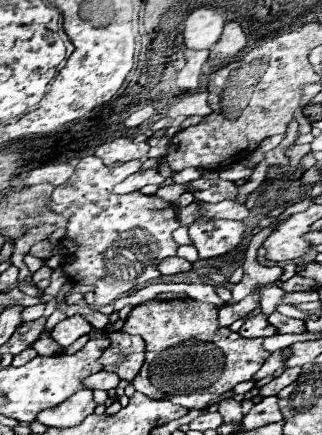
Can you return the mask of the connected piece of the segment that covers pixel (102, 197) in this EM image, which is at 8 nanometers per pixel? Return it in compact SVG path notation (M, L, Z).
M87 156L79 160L69 186L55 188L51 196L53 200L49 206L69 220L67 236L61 242L67 248L63 270L73 282L95 286L95 290L85 294L85 302L93 310L113 304L131 290L157 280L161 276L157 270L159 262L177 252L177 242L171 236L173 230L179 228L173 204L157 196L143 196L141 192L131 192L127 196L111 194L117 182L139 168L139 160L107 168L97 156Z

